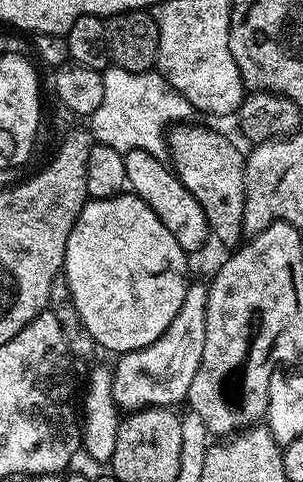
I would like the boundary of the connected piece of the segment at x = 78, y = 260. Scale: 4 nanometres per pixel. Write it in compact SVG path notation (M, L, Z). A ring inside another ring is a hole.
M131 192L117 194L115 198L94 198L82 208L70 240L66 244L63 277L68 279L78 316L90 332L97 347L116 350L117 355L129 354L132 350L141 350L166 332L186 300L190 285L188 278L189 255L166 232L166 224L154 216L148 205Z

